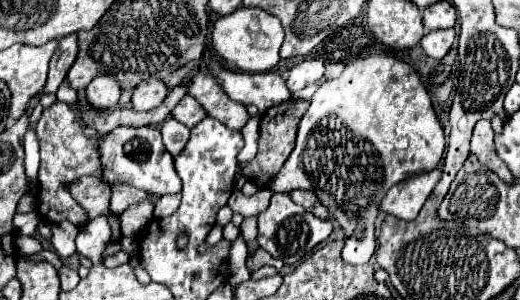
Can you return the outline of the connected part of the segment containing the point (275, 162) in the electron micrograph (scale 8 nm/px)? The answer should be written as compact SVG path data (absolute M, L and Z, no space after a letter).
M287 100L281 102L273 108L269 108L263 116L261 116L261 124L259 124L259 150L257 156L251 162L241 164L241 172L247 180L255 182L257 186L265 188L269 184L269 180L277 174L277 170L281 170L281 166L285 164L285 160L289 158L289 154L293 152L295 146L295 136L297 136L297 126L301 122L301 116L307 112L309 108L309 100Z

